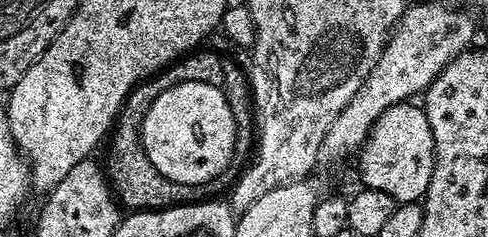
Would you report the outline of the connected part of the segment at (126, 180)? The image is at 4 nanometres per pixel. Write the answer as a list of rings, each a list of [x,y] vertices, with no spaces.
[[[141,82],[132,88],[122,103],[122,110],[114,120],[114,126],[108,136],[110,152],[104,158],[104,170],[119,204],[123,208],[135,211],[163,211],[169,207],[182,207],[187,203],[187,196],[174,195],[180,191],[179,184],[171,183],[168,177],[156,169],[148,161],[148,153],[144,153],[142,139],[134,139],[134,119],[138,119],[138,99],[146,99],[146,84]]]

